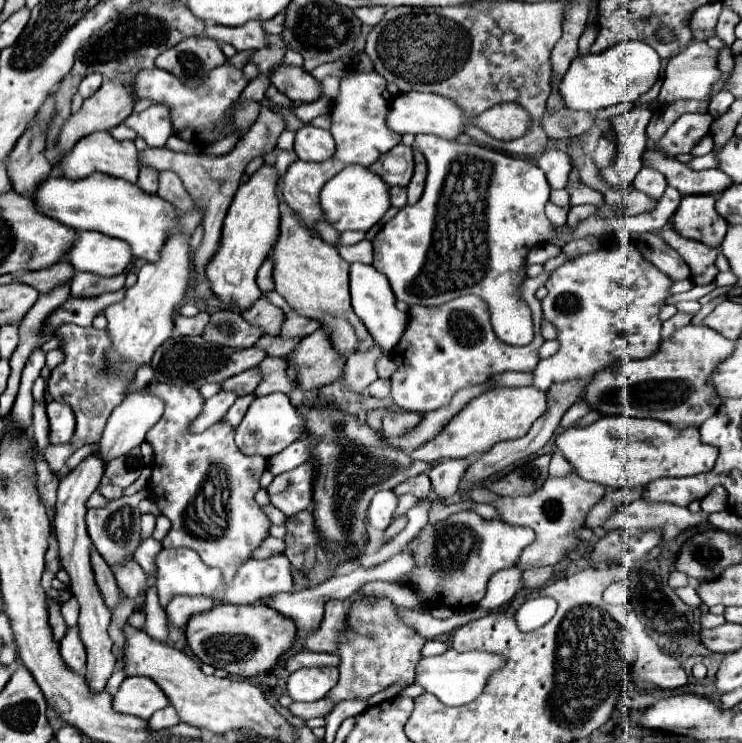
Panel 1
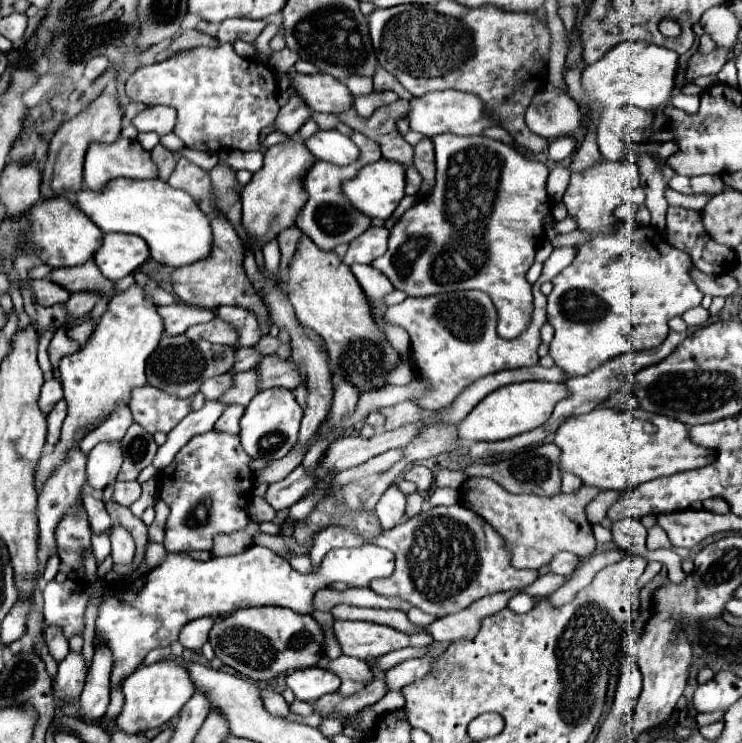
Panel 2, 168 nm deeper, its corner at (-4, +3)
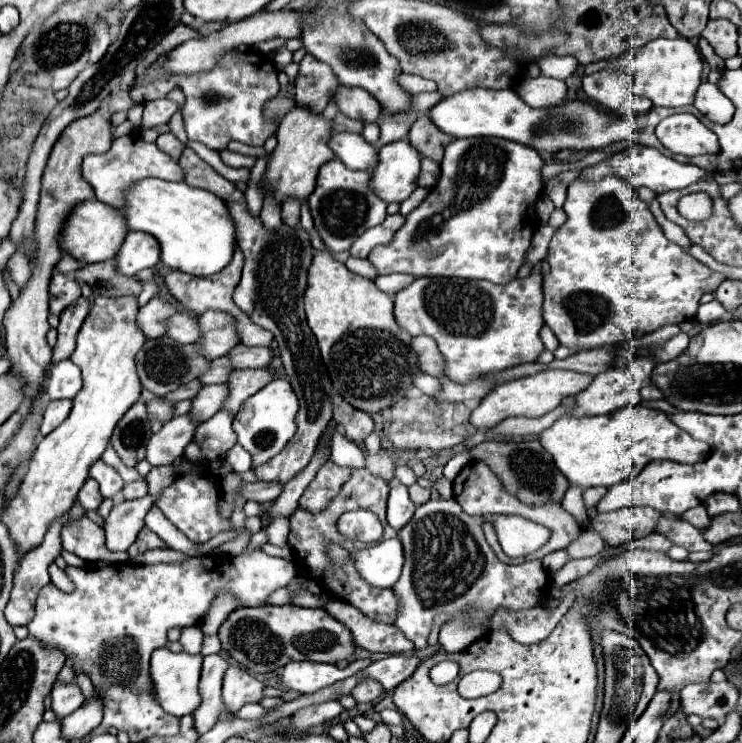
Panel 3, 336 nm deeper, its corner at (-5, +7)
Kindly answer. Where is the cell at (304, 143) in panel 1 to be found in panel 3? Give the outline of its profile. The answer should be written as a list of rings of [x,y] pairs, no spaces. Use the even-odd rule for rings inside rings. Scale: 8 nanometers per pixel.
[[[353,132],[331,134],[329,148],[347,168],[371,170],[377,164],[377,148],[365,142],[365,138],[359,134]]]

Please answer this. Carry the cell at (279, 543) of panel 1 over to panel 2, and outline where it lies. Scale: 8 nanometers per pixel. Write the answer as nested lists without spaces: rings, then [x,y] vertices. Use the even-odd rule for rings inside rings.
[[[251,522],[244,530],[217,535],[213,540],[212,555],[226,557],[244,552],[253,545],[252,536],[260,532],[258,525]]]

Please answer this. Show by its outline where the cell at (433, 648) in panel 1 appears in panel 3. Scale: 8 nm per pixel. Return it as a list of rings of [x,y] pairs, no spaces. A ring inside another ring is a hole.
[[[355,660],[345,668],[335,664],[317,664],[317,662],[289,662],[283,672],[279,672],[281,682],[287,690],[297,690],[301,694],[313,694],[321,688],[327,688],[339,680],[353,676],[359,670],[365,670],[373,660]]]

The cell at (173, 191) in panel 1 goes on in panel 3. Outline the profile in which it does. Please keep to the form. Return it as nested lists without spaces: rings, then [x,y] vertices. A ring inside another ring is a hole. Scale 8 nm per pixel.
[[[191,148],[183,150],[179,158],[179,166],[183,168],[185,182],[189,186],[209,190],[227,204],[229,216],[235,224],[237,244],[245,254],[243,278],[233,294],[233,300],[243,312],[249,314],[249,318],[255,324],[273,332],[281,350],[281,360],[287,372],[287,380],[299,398],[301,408],[297,414],[297,436],[293,436],[293,442],[289,442],[289,446],[285,446],[285,450],[281,450],[277,458],[271,458],[269,462],[265,462],[265,466],[259,466],[255,470],[255,476],[263,482],[275,480],[275,482],[285,484],[309,464],[309,458],[313,456],[313,450],[317,446],[317,438],[321,438],[325,426],[333,418],[331,416],[333,414],[331,412],[331,390],[333,390],[331,378],[321,360],[317,338],[311,334],[305,320],[305,310],[303,310],[303,292],[307,286],[307,268],[313,258],[313,246],[309,242],[309,234],[301,226],[295,226],[295,228],[281,226],[277,232],[265,230],[261,220],[253,218],[247,212],[243,192],[237,190],[229,180],[219,176]]]

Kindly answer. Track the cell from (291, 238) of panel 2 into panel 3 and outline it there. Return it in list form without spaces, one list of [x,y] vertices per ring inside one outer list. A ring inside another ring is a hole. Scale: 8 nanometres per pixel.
[[[287,200],[281,208],[281,218],[283,218],[283,224],[287,226],[297,226],[299,224],[299,202],[297,200]]]

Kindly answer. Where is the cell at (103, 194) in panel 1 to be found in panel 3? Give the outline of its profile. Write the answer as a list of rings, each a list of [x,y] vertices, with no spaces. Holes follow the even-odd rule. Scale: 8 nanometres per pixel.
[[[145,178],[133,182],[125,190],[125,206],[119,208],[129,230],[147,232],[157,238],[161,246],[161,262],[167,268],[181,270],[195,276],[211,276],[223,270],[237,244],[233,222],[225,210],[225,202],[217,200],[201,188],[191,188],[185,182],[167,182]]]

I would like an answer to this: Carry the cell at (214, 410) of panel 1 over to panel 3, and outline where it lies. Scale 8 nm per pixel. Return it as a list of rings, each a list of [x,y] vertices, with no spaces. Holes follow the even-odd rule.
[[[183,414],[167,422],[147,446],[147,462],[153,466],[167,466],[173,464],[177,458],[183,456],[185,446],[193,440],[199,422],[193,420],[191,414]]]

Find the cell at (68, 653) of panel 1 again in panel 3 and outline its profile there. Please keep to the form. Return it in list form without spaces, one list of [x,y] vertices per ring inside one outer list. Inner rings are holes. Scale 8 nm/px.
[[[57,680],[51,690],[51,700],[53,700],[51,708],[57,714],[57,720],[63,720],[65,716],[69,716],[73,710],[77,710],[83,704],[85,696],[75,682],[63,684]]]

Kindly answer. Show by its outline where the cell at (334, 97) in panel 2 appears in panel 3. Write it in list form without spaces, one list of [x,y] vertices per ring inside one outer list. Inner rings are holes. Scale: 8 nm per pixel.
[[[341,86],[333,98],[331,98],[339,112],[343,112],[349,118],[361,120],[361,122],[375,122],[379,114],[379,102],[365,90],[361,88],[351,88],[351,86]]]

